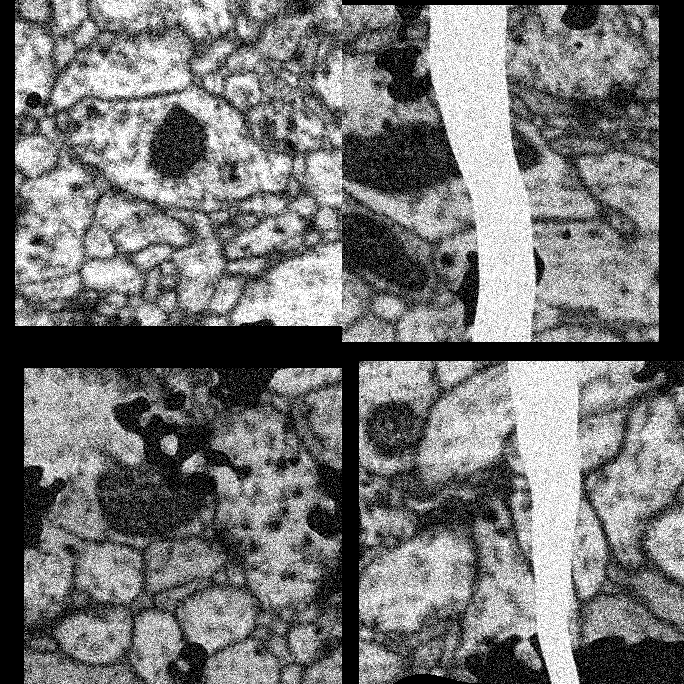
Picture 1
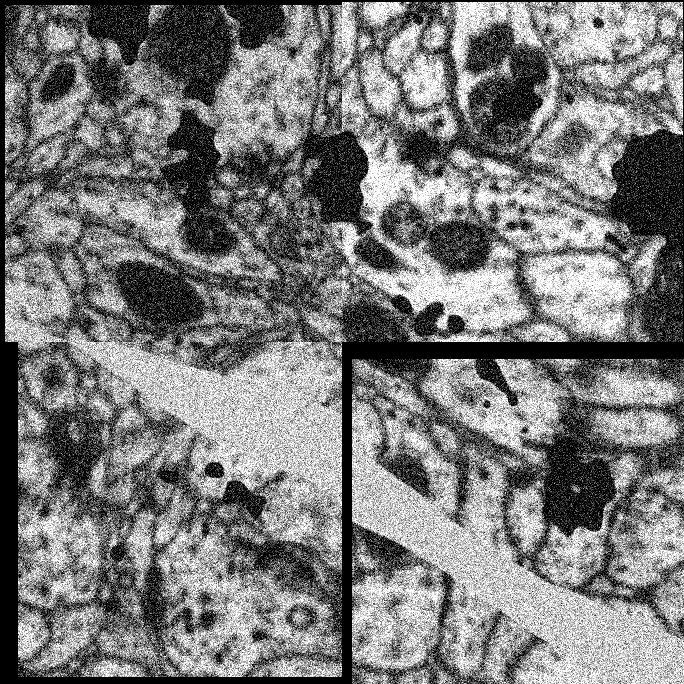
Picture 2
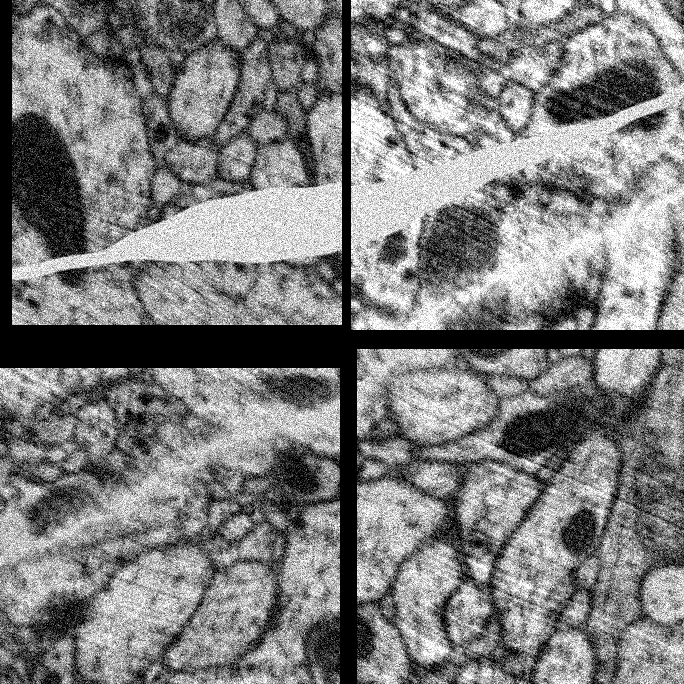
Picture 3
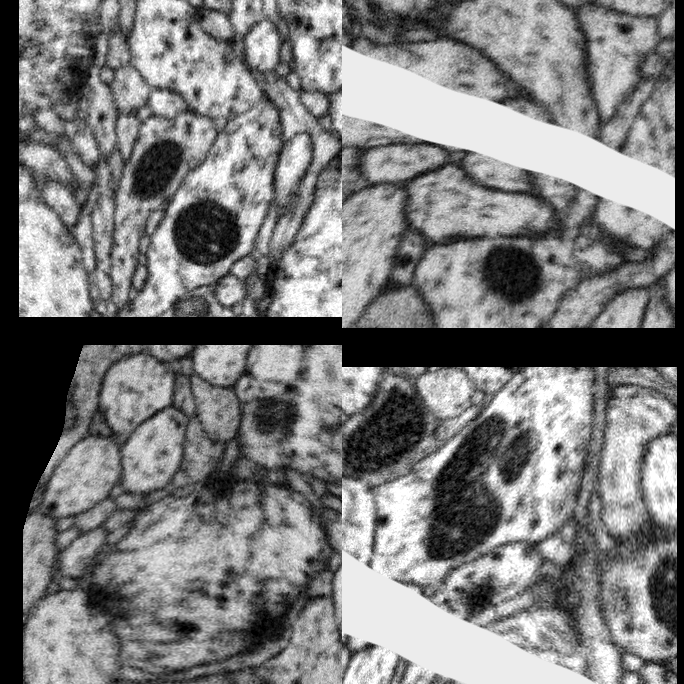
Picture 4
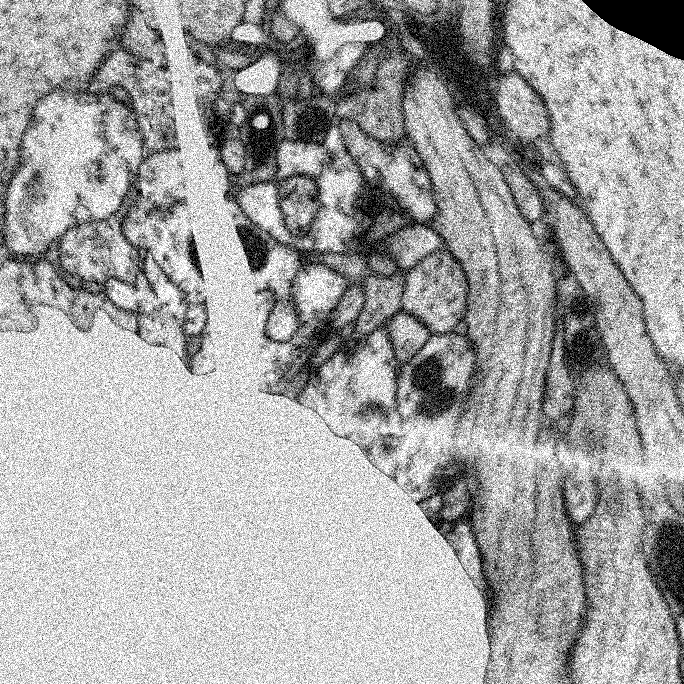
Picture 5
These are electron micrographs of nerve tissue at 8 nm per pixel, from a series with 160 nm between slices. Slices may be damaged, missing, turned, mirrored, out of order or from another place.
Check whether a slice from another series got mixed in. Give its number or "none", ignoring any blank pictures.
5

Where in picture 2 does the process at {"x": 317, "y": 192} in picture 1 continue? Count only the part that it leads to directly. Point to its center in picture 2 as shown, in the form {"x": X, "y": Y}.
{"x": 338, "y": 295}

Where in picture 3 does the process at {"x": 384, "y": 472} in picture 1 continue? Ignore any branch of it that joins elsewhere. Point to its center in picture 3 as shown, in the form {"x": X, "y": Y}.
{"x": 238, "y": 604}

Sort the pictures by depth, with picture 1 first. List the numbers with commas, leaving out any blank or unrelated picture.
1, 4, 2, 3

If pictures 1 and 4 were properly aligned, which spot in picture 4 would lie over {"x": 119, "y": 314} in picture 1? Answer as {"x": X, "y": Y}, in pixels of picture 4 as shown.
{"x": 93, "y": 108}

